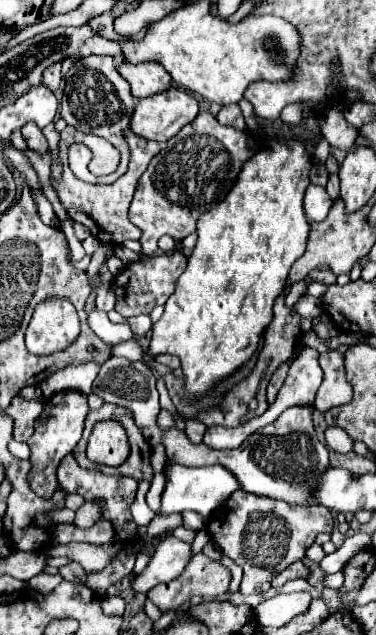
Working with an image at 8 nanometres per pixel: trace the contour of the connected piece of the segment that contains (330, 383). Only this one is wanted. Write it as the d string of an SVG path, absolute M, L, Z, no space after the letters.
M338 351L322 353L320 367L324 371L324 381L316 394L314 407L325 413L330 408L346 405L352 399L352 387L344 375L342 353Z

